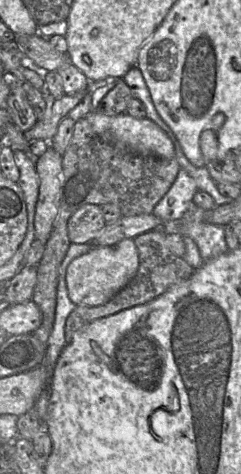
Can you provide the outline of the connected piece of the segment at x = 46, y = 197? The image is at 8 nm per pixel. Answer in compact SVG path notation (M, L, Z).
M50 145L35 161L40 186L34 218L35 239L46 244L59 212L63 157Z

